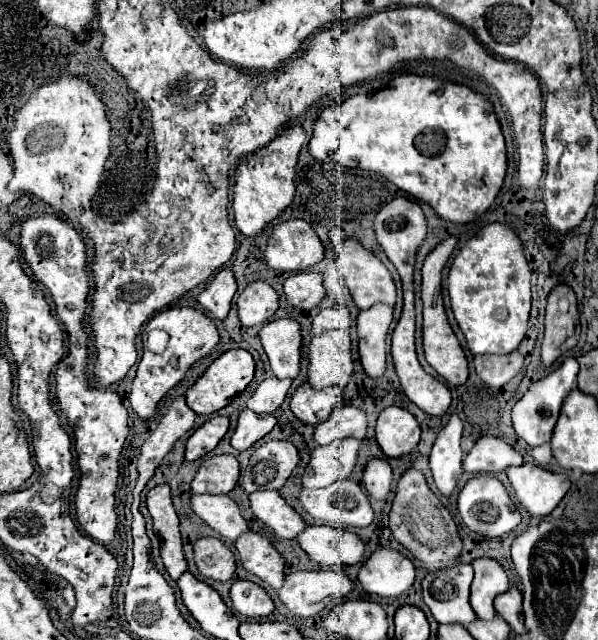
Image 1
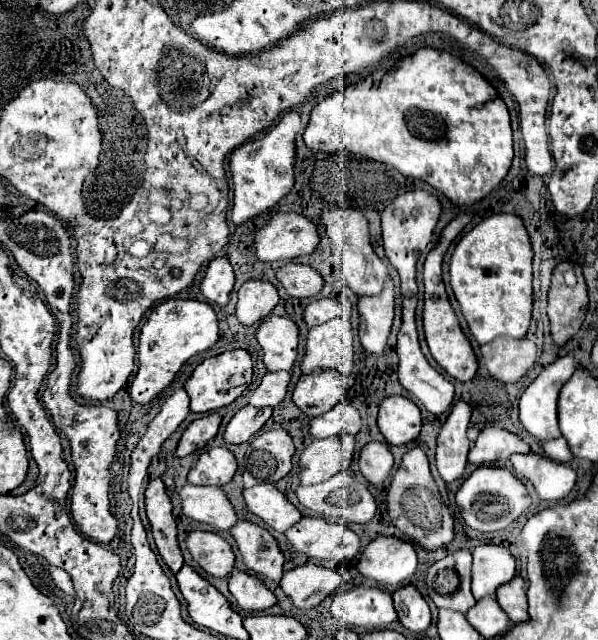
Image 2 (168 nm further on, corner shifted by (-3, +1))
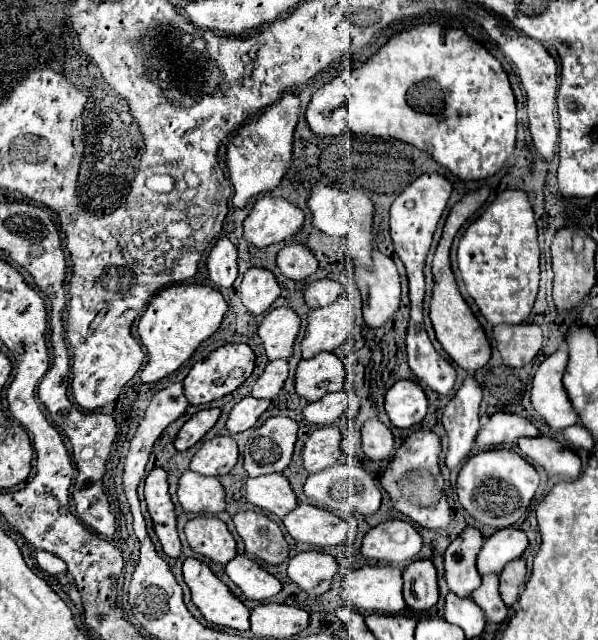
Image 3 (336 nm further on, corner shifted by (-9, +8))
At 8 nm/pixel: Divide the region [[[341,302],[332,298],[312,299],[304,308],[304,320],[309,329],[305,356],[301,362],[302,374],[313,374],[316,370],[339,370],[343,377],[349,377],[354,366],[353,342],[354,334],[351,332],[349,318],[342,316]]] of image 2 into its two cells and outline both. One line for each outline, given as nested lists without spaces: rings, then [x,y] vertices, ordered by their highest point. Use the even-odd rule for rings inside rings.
[[[332,298],[312,299],[304,308],[304,320],[308,328],[325,324],[332,318],[342,317],[341,302]]]
[[[344,315],[310,328],[300,366],[302,374],[313,374],[316,370],[339,370],[343,377],[349,377],[354,366],[353,336],[349,318]]]

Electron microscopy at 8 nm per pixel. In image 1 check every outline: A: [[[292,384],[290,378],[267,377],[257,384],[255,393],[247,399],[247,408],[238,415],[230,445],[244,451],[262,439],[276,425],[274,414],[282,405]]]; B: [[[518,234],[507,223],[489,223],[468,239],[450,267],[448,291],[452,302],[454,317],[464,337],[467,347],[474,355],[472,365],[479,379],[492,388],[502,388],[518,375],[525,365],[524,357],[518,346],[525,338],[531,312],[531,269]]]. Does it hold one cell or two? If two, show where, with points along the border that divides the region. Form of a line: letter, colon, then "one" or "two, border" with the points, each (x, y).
A: two, border (247, 408), (258, 413), (269, 412), (272, 414)
B: two, border (516, 350), (500, 354), (481, 353), (474, 356)

